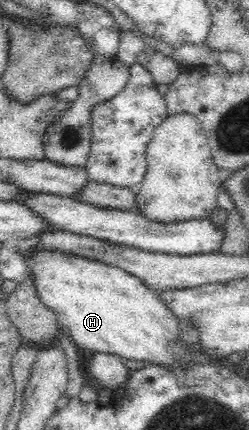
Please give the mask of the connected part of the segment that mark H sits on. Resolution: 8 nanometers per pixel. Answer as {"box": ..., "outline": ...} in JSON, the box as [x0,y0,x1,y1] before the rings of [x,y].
{"box":[30,250,207,368],"outline":[[[34,250],[30,254],[32,260],[33,284],[42,304],[56,313],[58,322],[66,328],[70,338],[78,348],[90,348],[95,352],[118,355],[128,360],[145,360],[154,366],[165,368],[188,368],[190,364],[207,361],[197,350],[197,345],[180,345],[176,337],[180,331],[180,322],[160,301],[159,296],[144,282],[120,268],[88,260],[72,254],[64,254],[56,250]]]}

